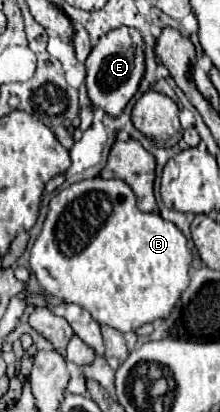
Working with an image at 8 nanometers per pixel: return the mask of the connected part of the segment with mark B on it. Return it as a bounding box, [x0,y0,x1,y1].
[29,176,191,334]

